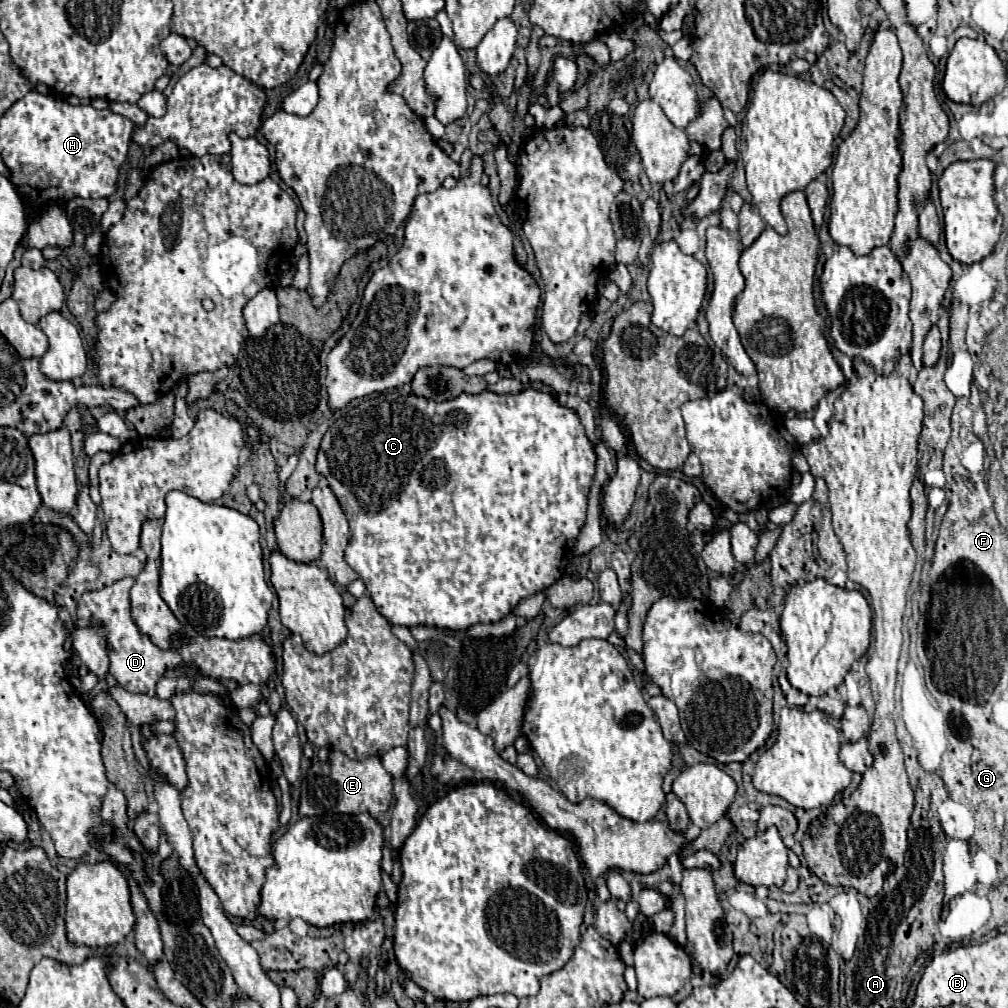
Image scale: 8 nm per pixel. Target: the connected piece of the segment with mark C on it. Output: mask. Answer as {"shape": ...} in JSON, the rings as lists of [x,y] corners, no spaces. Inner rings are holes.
{"shape":[[[521,390],[519,394],[461,394],[447,402],[427,400],[415,394],[403,396],[397,392],[369,398],[351,408],[345,416],[325,432],[317,452],[317,472],[329,482],[329,488],[337,496],[347,520],[349,520],[349,546],[345,550],[347,564],[361,576],[367,586],[367,594],[375,602],[375,608],[393,626],[435,626],[447,630],[467,630],[477,622],[497,622],[513,612],[519,600],[547,590],[563,574],[573,558],[573,544],[579,530],[585,524],[587,494],[595,476],[595,452],[585,436],[585,430],[577,414],[563,408],[551,394],[537,390]]]}

